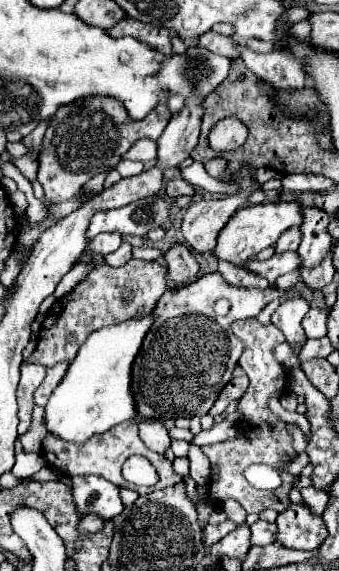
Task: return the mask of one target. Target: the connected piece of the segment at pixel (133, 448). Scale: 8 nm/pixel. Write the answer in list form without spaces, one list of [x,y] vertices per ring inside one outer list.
[[[129,420],[129,422],[123,422],[123,424],[117,424],[113,426],[113,430],[105,432],[105,434],[99,434],[99,436],[93,436],[89,442],[85,442],[83,446],[77,446],[77,444],[69,444],[65,440],[59,440],[59,438],[53,438],[53,436],[47,436],[45,442],[43,442],[43,456],[47,460],[47,464],[51,468],[57,468],[61,474],[65,476],[87,476],[87,474],[95,474],[95,476],[101,476],[109,482],[113,482],[115,486],[119,488],[125,488],[127,482],[125,478],[121,476],[121,466],[125,464],[125,460],[133,454],[139,454],[139,456],[145,456],[157,470],[159,474],[159,482],[155,488],[167,488],[167,486],[175,486],[177,482],[181,482],[181,476],[173,470],[171,462],[163,456],[163,454],[157,454],[153,450],[149,450],[143,440],[139,438],[139,432],[137,432],[137,422],[135,420]]]

